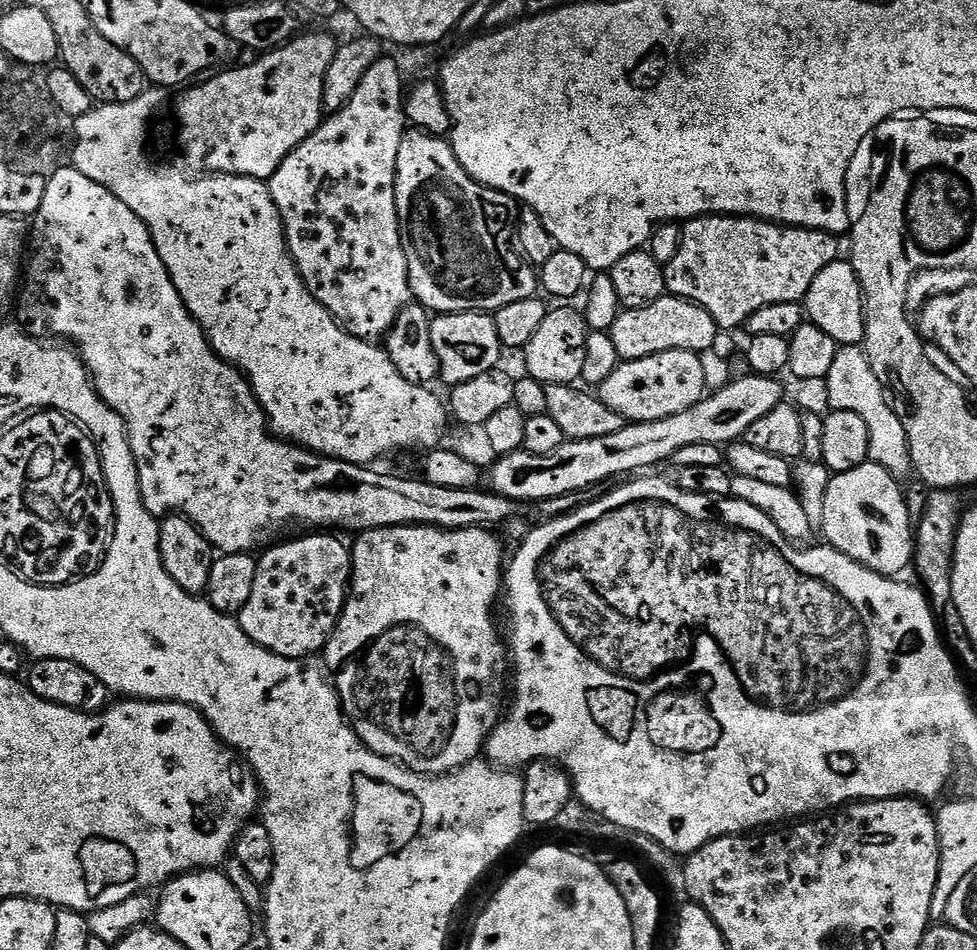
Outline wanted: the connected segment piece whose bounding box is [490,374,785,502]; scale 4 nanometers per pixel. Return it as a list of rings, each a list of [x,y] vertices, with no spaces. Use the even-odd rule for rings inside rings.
[[[749,374],[731,381],[716,393],[705,395],[690,410],[662,418],[658,422],[625,423],[618,434],[606,434],[606,438],[568,440],[554,454],[530,454],[523,450],[501,456],[492,468],[491,491],[517,502],[523,500],[553,500],[559,496],[581,494],[595,484],[604,484],[615,476],[627,477],[652,470],[655,464],[671,461],[682,446],[718,444],[727,446],[739,441],[765,414],[785,399],[779,379],[771,376]],[[643,468],[648,468],[644,469]],[[627,472],[632,472],[628,473]]]

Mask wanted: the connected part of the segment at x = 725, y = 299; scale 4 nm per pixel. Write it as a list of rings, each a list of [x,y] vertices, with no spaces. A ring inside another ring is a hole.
[[[697,216],[683,225],[678,254],[664,265],[667,295],[688,300],[706,310],[706,314],[714,318],[717,329],[743,329],[762,306],[803,301],[814,278],[841,255],[836,240],[839,239],[833,233],[822,228],[781,227],[770,220],[756,220],[753,216]]]

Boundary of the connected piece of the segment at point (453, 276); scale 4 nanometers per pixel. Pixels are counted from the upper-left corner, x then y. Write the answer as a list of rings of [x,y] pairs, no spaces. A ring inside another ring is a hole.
[[[415,130],[405,131],[402,138],[402,146],[398,146],[398,166],[396,167],[396,205],[398,206],[398,222],[400,223],[400,237],[408,263],[408,277],[412,287],[412,295],[415,303],[423,304],[432,314],[447,314],[450,312],[482,312],[494,314],[502,306],[510,306],[510,302],[522,302],[531,300],[538,292],[538,272],[533,265],[527,263],[519,251],[514,247],[516,239],[516,225],[520,219],[520,208],[513,196],[505,192],[499,192],[493,188],[487,188],[485,184],[479,184],[458,162],[451,143],[447,139],[438,136],[425,136],[423,132]]]

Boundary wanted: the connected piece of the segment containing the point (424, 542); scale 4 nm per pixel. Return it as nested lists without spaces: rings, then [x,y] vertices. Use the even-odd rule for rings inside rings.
[[[399,524],[393,528],[371,528],[368,532],[361,532],[355,537],[356,544],[351,545],[352,550],[352,587],[348,590],[348,601],[344,603],[342,614],[338,618],[338,626],[330,638],[330,642],[324,647],[322,659],[323,667],[333,684],[336,685],[336,692],[340,696],[340,707],[344,710],[344,715],[352,724],[352,729],[362,738],[362,742],[374,754],[382,758],[390,758],[399,764],[405,764],[412,772],[417,772],[423,776],[445,776],[448,772],[457,772],[463,764],[470,764],[485,751],[488,743],[488,735],[500,725],[500,721],[506,712],[506,700],[504,704],[504,691],[510,688],[510,652],[506,647],[506,640],[500,637],[500,632],[496,629],[496,616],[492,611],[496,608],[496,599],[501,599],[502,585],[504,583],[504,573],[506,571],[506,555],[504,548],[500,545],[500,540],[495,536],[495,531],[487,528],[463,528],[462,530],[450,530],[449,528],[431,528],[428,524]]]

